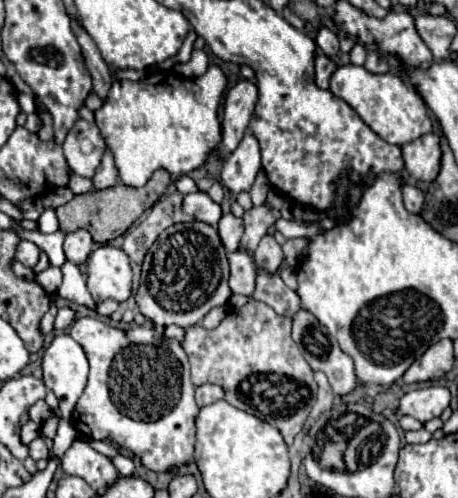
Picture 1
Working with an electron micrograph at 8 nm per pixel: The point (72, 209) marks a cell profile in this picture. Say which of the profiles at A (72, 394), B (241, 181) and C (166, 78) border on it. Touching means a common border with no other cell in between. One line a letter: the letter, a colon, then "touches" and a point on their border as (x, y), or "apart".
A: apart
B: apart
C: touches (149, 178)

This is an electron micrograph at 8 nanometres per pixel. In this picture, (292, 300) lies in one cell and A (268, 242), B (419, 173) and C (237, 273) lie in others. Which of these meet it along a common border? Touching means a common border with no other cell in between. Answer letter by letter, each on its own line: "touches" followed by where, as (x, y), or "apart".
A: touches (267, 271)
B: apart
C: touches (254, 283)

